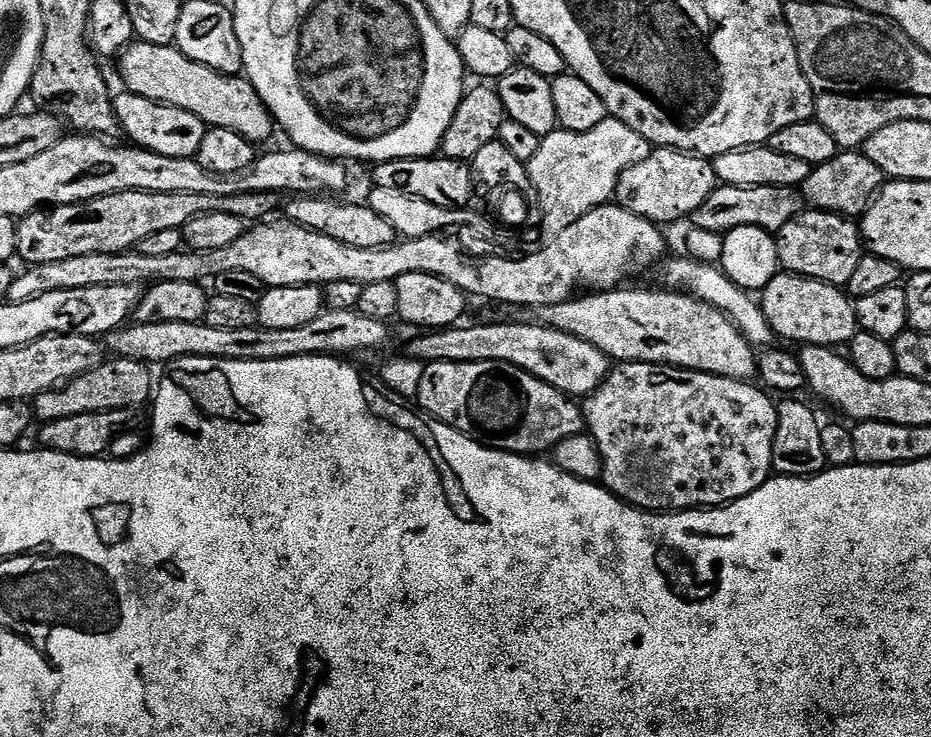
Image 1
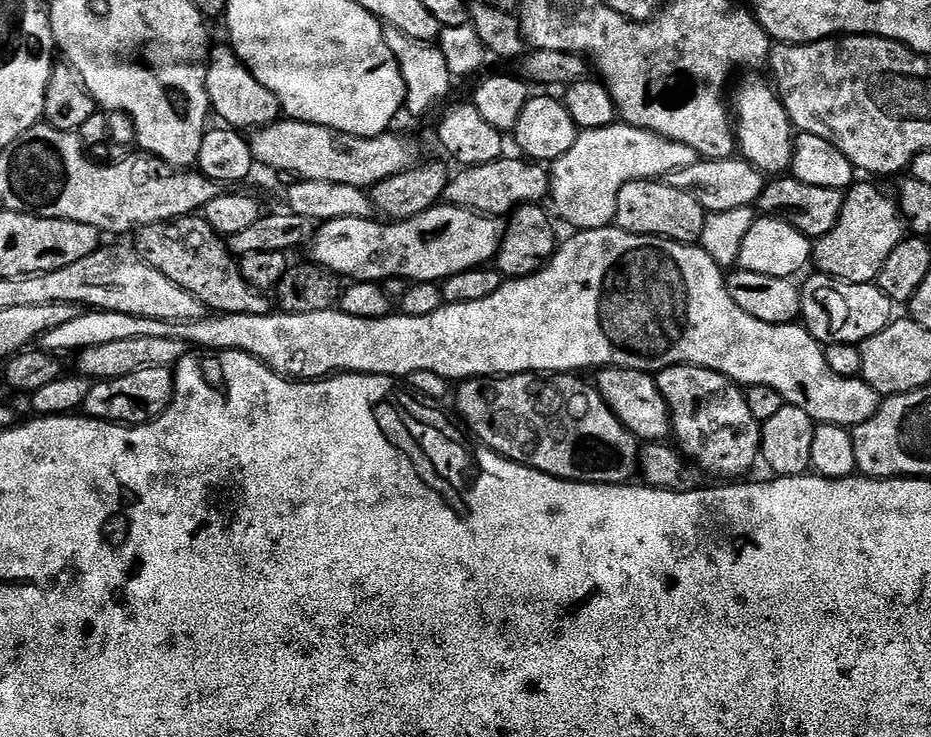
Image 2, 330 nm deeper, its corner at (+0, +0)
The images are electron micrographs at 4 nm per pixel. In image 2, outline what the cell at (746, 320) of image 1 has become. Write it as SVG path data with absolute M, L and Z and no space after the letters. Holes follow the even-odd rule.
M615 226L590 230L589 232L583 230L577 231L575 234L572 234L572 237L565 244L563 241L557 247L552 259L543 268L539 268L532 276L505 279L504 285L498 290L494 290L494 294L490 294L490 298L482 298L482 302L445 304L444 307L434 310L434 314L426 314L426 318L410 318L403 314L389 314L383 316L379 322L369 322L366 318L354 318L350 314L339 310L315 312L314 314L293 314L292 312L277 311L275 314L266 316L255 316L254 314L238 314L237 316L212 314L202 320L191 320L188 324L171 325L161 320L151 320L150 318L131 316L130 314L122 314L121 312L84 310L77 314L72 321L66 322L64 325L58 326L56 329L50 330L46 335L41 336L38 344L44 351L53 354L65 354L64 352L79 354L84 348L102 346L105 342L119 342L122 338L138 338L139 336L166 338L171 335L179 340L185 340L188 345L195 346L200 350L245 352L249 358L259 360L267 368L271 368L273 372L277 372L279 376L291 378L297 382L315 382L333 374L347 374L349 372L362 372L369 376L408 378L411 377L413 372L421 372L422 370L430 370L434 374L444 376L449 382L471 380L474 376L516 376L519 372L576 374L581 371L579 368L592 368L591 370L599 370L601 368L629 368L630 370L655 374L662 371L663 368L669 368L675 364L696 364L700 368L709 368L715 372L721 372L729 380L734 380L741 386L749 384L774 386L774 390L778 390L787 403L804 408L806 414L810 414L810 418L815 420L817 424L833 424L834 426L842 426L851 430L862 422L874 418L874 414L880 409L882 403L880 393L873 390L863 378L842 378L838 374L834 374L834 370L830 370L830 366L826 366L824 348L820 341L814 339L808 333L807 328L796 322L791 324L767 324L766 322L758 322L758 318L750 318L750 314L746 314L746 310L742 310L742 306L738 306L738 302L734 302L734 298L730 298L725 269L719 268L714 262L714 258L710 258L710 254L706 254L703 248L691 244L679 244L677 240L663 240L661 236L630 234Z

